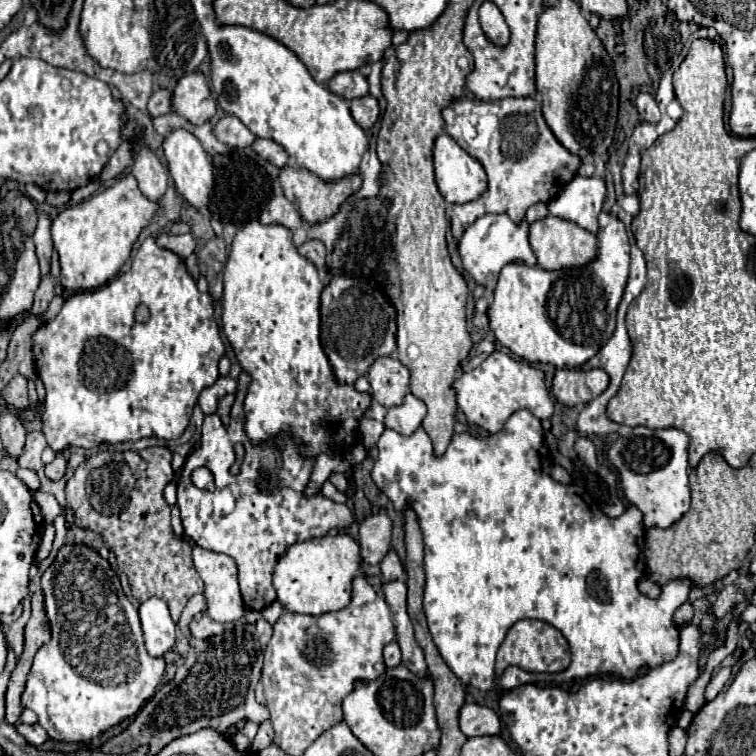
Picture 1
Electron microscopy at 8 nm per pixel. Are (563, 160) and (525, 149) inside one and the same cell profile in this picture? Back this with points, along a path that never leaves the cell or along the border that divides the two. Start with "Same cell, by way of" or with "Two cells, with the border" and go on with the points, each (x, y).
Same cell, by way of (545, 149)

